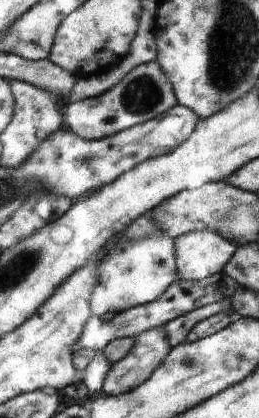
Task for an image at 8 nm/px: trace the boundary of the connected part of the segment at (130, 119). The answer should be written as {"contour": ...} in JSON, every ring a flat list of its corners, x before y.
{"contour":[[157,60,139,65,123,82,101,96,92,96,82,101,66,103,67,127,87,140,99,140,114,137,124,130,138,124,161,117,178,104,177,94,171,86,169,76]]}

